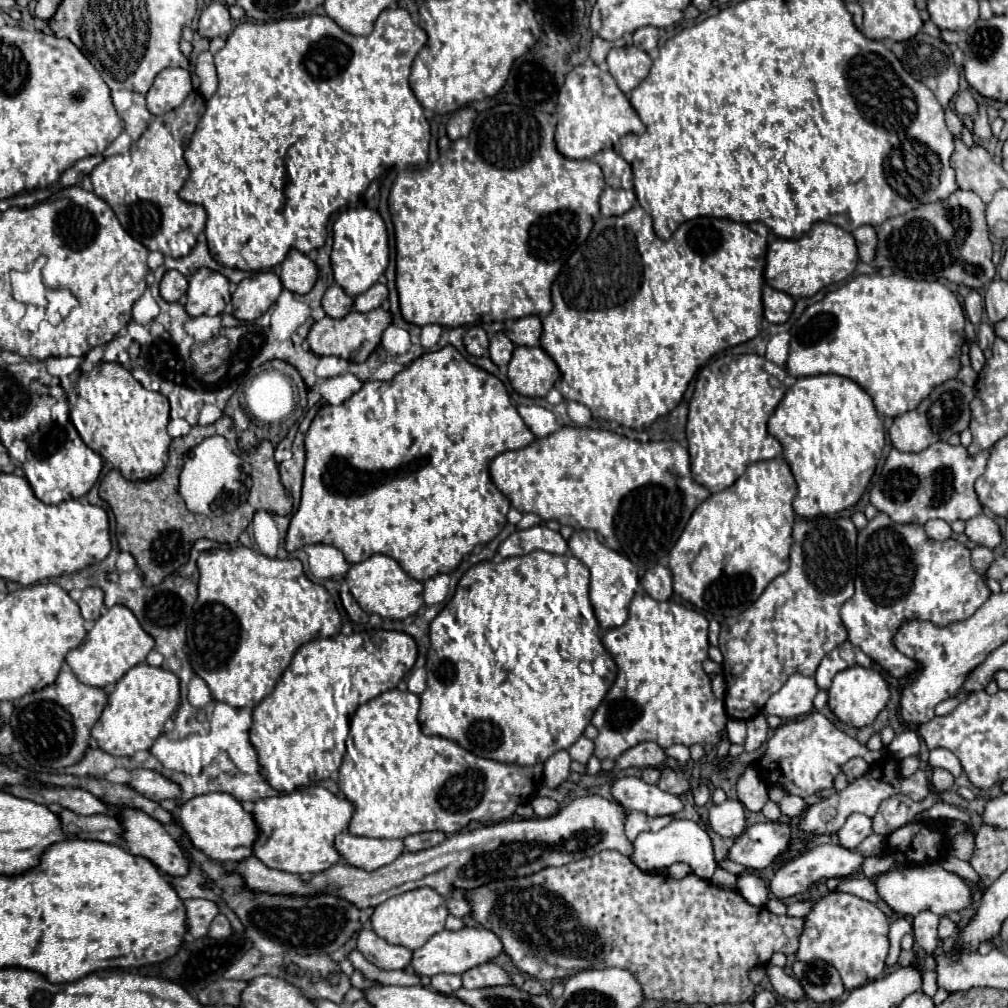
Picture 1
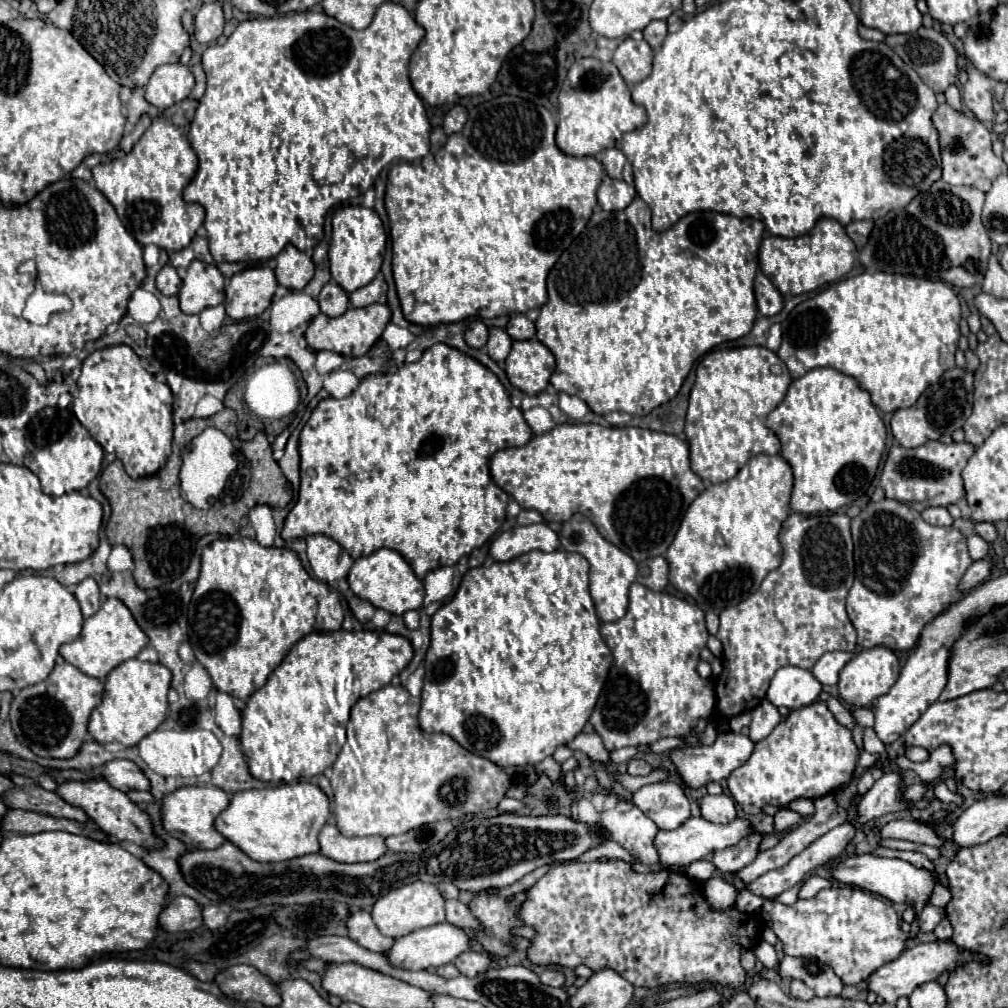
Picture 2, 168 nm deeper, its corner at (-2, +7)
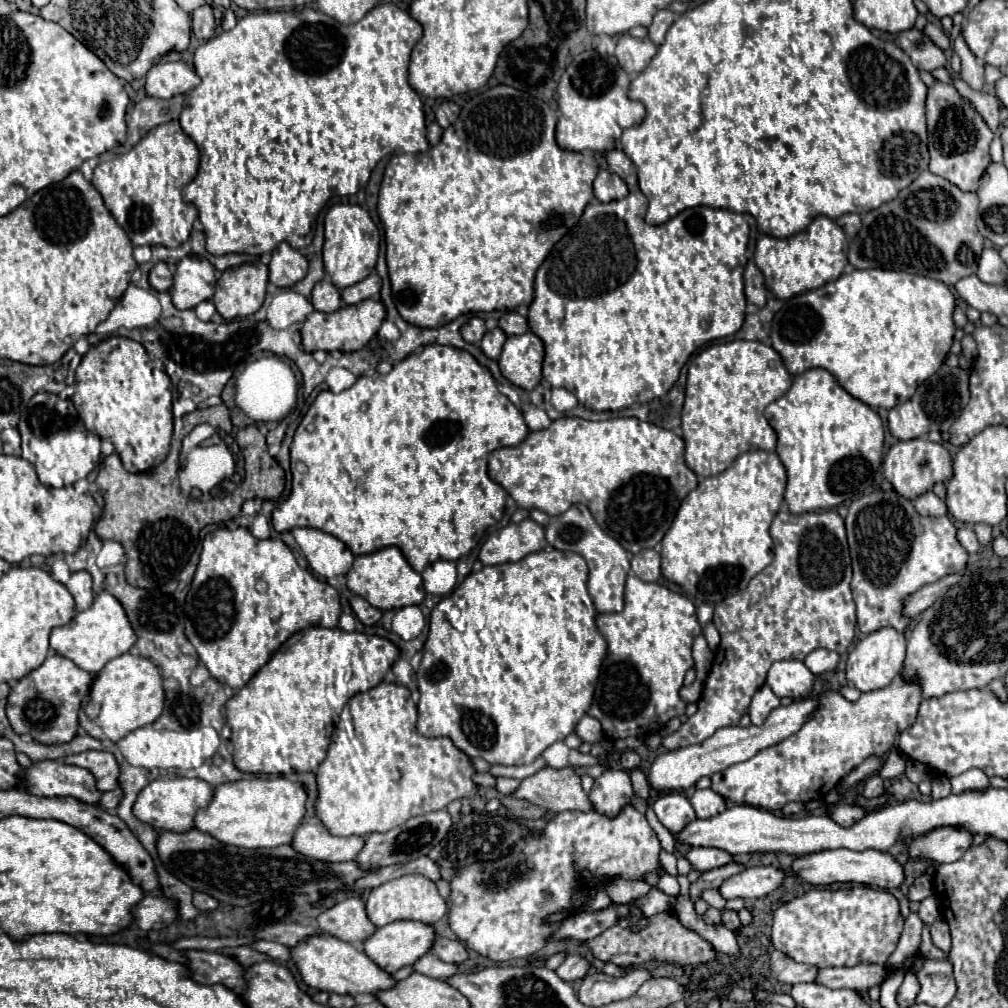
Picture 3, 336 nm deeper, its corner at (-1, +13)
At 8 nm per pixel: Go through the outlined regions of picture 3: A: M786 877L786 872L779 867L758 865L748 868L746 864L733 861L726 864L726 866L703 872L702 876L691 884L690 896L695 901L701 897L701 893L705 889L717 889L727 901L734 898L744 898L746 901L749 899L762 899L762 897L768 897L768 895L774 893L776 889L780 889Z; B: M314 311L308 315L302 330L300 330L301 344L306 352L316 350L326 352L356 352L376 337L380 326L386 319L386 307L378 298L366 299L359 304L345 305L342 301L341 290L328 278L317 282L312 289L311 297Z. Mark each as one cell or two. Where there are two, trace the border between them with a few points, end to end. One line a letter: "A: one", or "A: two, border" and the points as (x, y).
A: two, border (746, 868), (728, 877), (716, 888)
B: two, border (344, 304), (330, 312), (314, 309)

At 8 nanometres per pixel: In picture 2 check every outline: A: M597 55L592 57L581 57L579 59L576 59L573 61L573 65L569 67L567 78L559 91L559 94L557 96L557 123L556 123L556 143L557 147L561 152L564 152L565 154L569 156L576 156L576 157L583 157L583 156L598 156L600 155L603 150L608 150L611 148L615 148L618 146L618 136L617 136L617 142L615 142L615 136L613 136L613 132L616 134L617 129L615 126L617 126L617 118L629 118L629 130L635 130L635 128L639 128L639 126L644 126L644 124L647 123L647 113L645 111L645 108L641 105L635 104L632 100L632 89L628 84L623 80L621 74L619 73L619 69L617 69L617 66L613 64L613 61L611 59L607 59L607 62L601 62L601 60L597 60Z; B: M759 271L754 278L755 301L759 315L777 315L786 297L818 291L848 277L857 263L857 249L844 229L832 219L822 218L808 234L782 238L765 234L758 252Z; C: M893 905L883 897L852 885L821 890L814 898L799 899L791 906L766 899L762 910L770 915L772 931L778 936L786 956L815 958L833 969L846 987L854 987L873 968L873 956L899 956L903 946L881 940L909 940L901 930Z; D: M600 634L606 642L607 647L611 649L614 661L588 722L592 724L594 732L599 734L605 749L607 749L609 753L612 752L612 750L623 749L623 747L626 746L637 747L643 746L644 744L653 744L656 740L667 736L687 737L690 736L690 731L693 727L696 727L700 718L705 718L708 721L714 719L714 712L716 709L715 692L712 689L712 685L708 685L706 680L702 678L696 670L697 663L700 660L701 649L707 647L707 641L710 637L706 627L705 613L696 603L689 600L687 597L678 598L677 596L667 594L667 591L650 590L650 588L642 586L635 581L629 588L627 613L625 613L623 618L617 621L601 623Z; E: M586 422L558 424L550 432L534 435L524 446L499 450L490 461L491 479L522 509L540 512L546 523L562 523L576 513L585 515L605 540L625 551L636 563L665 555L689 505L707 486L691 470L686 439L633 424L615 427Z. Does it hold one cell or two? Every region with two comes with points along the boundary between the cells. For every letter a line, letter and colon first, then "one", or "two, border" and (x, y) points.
A: one
B: two, border (759, 271), (772, 284), (784, 298)
C: one
D: one
E: one

